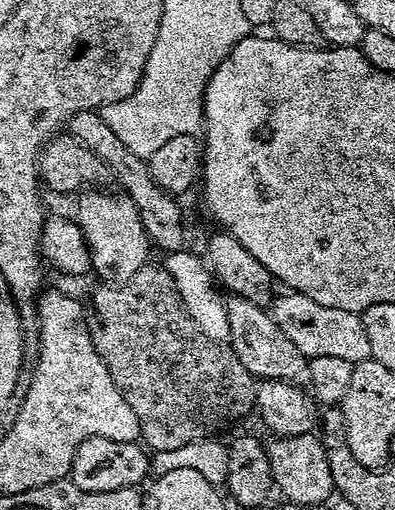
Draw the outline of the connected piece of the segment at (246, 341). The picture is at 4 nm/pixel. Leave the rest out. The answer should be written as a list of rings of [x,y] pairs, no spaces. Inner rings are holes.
[[[227,295],[225,297],[228,310],[228,334],[230,349],[240,358],[244,370],[252,374],[255,381],[279,380],[299,386],[310,383],[310,362],[308,357],[296,350],[296,345],[289,340],[276,326],[276,322],[270,316],[269,311],[263,305],[256,302],[248,302],[246,298]]]

